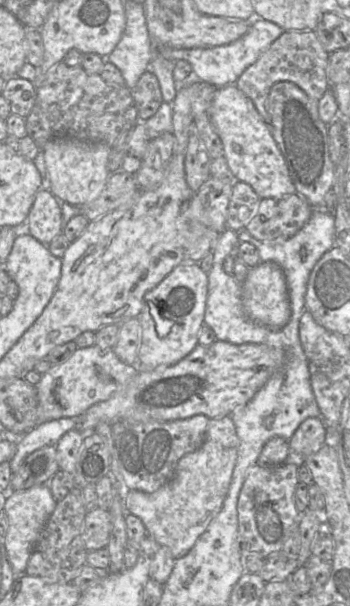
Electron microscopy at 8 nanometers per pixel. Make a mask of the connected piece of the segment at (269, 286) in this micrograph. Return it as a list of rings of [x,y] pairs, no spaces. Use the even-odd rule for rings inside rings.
[[[261,261],[258,265],[250,267],[241,289],[243,308],[249,319],[270,329],[280,329],[289,322],[289,292],[284,272],[279,265]]]

